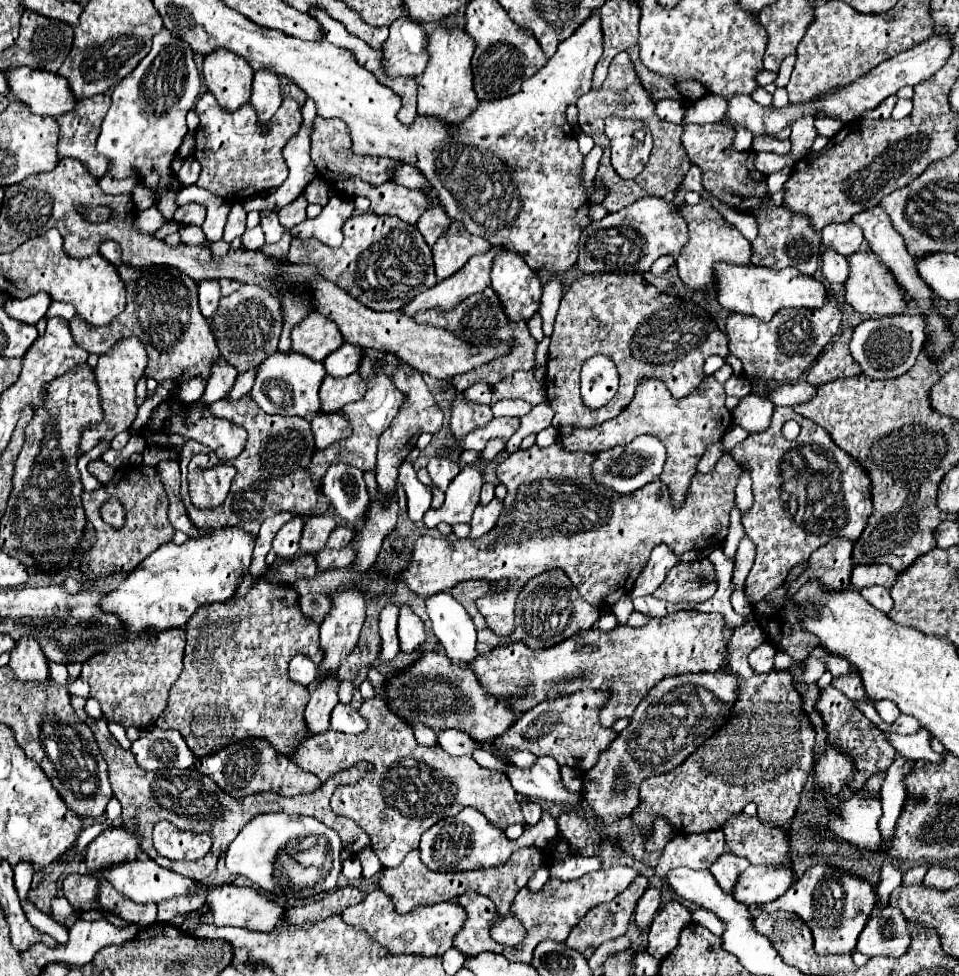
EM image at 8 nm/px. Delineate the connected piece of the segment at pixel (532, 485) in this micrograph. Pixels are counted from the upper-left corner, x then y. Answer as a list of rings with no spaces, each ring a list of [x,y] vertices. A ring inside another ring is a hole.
[[[554,442],[548,448],[532,446],[528,450],[518,450],[510,454],[500,466],[498,466],[498,480],[508,488],[508,496],[504,498],[504,510],[494,526],[486,536],[482,538],[458,538],[456,542],[444,542],[444,538],[434,536],[420,536],[416,540],[416,546],[412,550],[412,558],[406,570],[398,572],[396,576],[388,576],[384,570],[370,568],[370,572],[360,572],[352,564],[340,570],[326,570],[320,572],[314,578],[300,578],[294,582],[294,590],[298,594],[318,592],[318,594],[332,594],[346,588],[360,588],[362,592],[370,596],[378,596],[386,592],[392,586],[404,584],[420,598],[428,598],[438,592],[450,592],[454,584],[464,580],[508,580],[508,594],[492,594],[482,600],[478,600],[478,610],[486,618],[488,626],[500,634],[506,636],[514,628],[514,596],[518,590],[526,586],[526,582],[550,568],[562,568],[580,596],[590,602],[596,608],[610,608],[620,596],[628,594],[642,572],[642,568],[648,562],[650,550],[666,542],[674,554],[684,554],[688,550],[700,550],[710,546],[722,546],[728,534],[730,526],[730,510],[734,508],[734,486],[738,484],[738,478],[742,476],[742,468],[732,460],[730,454],[724,454],[712,472],[700,476],[696,474],[690,492],[686,492],[684,504],[680,508],[674,508],[670,497],[670,490],[660,480],[646,484],[642,490],[636,490],[634,494],[616,494],[612,490],[600,488],[592,476],[590,476],[590,464],[594,460],[594,454],[588,452],[568,452],[560,442]]]

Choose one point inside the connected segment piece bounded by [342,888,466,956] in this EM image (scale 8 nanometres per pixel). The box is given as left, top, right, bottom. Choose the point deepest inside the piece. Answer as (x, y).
(429, 931)

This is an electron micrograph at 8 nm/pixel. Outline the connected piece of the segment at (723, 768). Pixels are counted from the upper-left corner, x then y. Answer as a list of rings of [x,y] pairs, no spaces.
[[[756,620],[734,630],[728,640],[726,668],[738,676],[740,684],[730,720],[678,768],[640,784],[640,806],[632,814],[634,834],[648,836],[660,818],[680,834],[718,830],[730,814],[739,812],[739,803],[750,802],[756,802],[758,818],[766,824],[788,826],[792,822],[814,766],[816,730],[802,708],[804,698],[790,670],[768,674],[750,670],[748,655],[766,640]]]

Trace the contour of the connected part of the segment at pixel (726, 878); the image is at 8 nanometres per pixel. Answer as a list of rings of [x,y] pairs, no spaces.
[[[728,852],[728,854],[722,854],[714,862],[710,872],[714,874],[714,878],[718,880],[722,890],[726,890],[728,894],[734,894],[734,886],[738,884],[738,874],[742,874],[742,870],[746,870],[746,866],[750,866],[750,862],[746,862],[746,858],[738,858]]]

